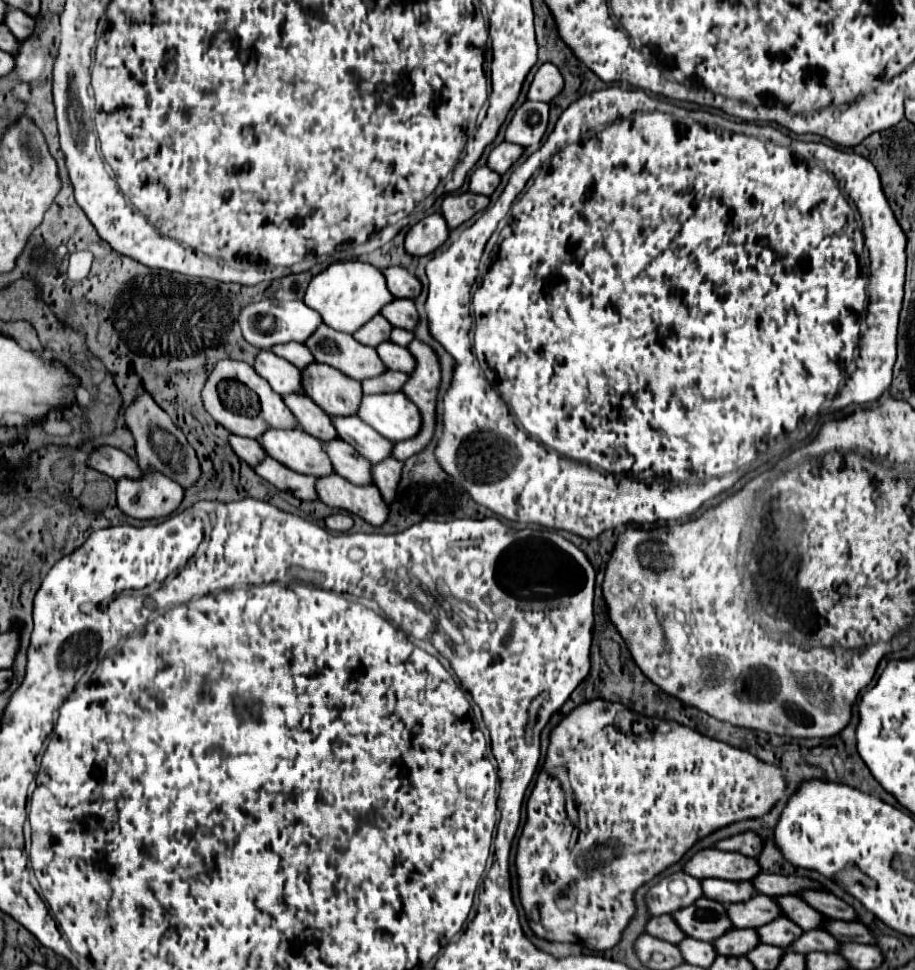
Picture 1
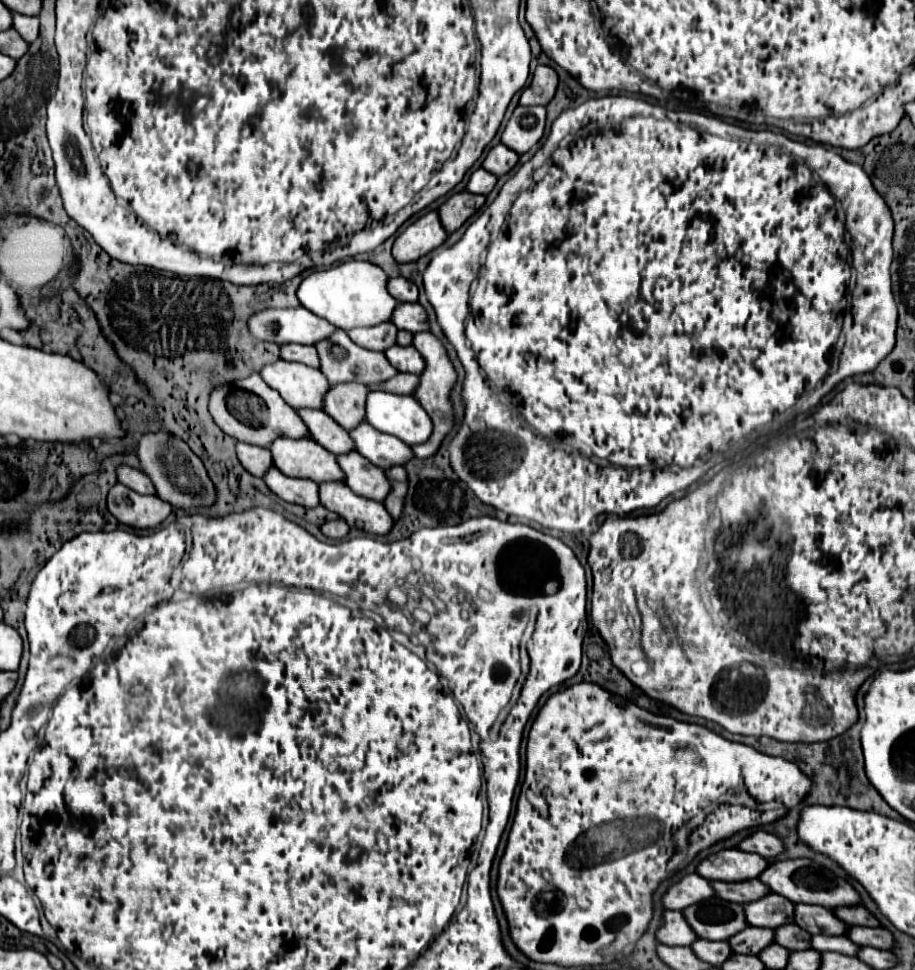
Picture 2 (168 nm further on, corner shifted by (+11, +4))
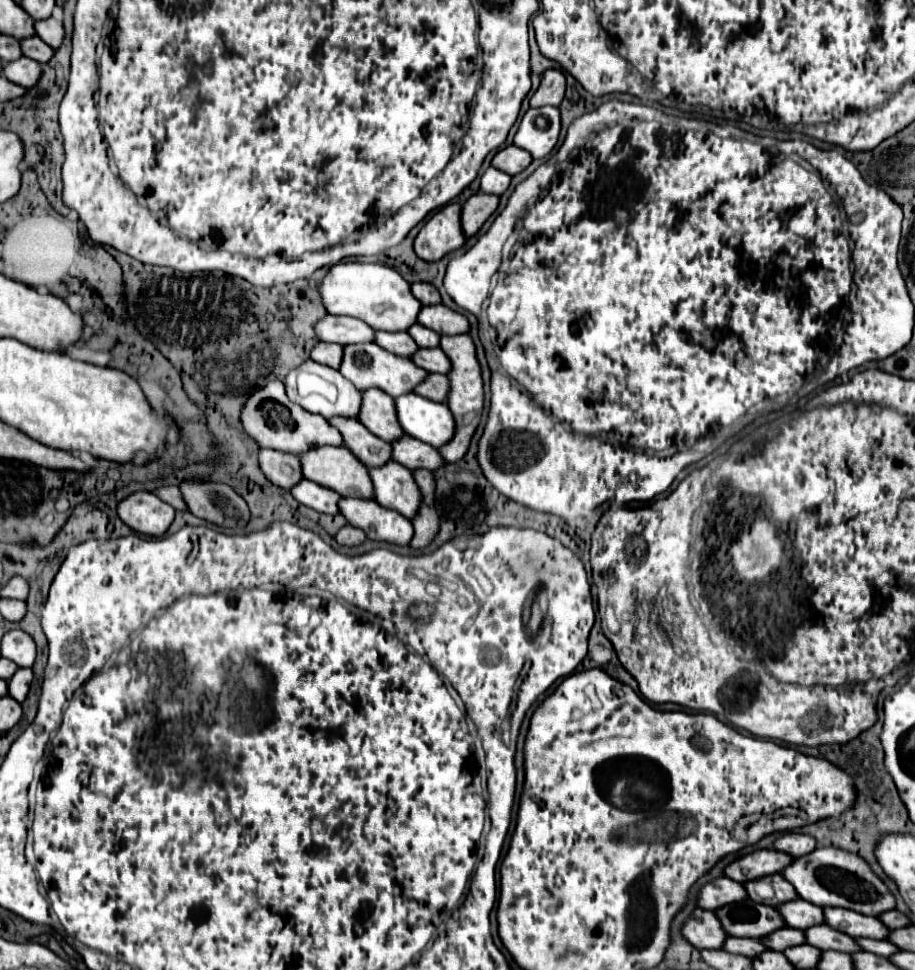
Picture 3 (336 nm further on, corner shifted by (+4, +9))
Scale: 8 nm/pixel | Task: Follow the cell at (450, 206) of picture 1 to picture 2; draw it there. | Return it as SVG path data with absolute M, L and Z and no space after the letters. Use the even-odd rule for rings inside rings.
M458 192L450 196L440 208L440 220L446 232L448 234L456 232L476 210L480 210L484 202L486 202L484 196L470 194L470 192Z

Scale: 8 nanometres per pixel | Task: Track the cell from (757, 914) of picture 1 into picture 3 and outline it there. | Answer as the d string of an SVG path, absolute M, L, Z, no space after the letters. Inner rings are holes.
M805 899L787 901L787 903L779 905L777 911L779 911L779 915L783 917L785 925L787 925L787 927L793 927L793 929L807 929L809 925L823 923L821 907L811 905L811 903L805 901Z

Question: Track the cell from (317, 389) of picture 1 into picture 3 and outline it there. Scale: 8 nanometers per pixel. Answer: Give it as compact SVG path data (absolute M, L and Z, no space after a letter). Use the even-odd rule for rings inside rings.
M381 389L361 391L361 409L357 419L387 443L393 441L397 433L403 433L401 425L397 425L397 415L393 413L393 399Z

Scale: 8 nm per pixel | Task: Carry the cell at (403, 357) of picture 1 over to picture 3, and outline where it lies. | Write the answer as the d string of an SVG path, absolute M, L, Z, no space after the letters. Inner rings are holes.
M421 347L411 355L411 361L417 367L425 369L427 373L447 373L449 371L449 359L445 357L445 353L441 353L439 347L433 347L433 349Z

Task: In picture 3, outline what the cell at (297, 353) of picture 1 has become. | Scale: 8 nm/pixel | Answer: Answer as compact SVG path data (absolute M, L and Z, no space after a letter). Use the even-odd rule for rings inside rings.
M319 341L311 349L311 359L317 361L317 363L323 363L323 365L329 365L333 369L339 369L339 363L341 363L341 345Z

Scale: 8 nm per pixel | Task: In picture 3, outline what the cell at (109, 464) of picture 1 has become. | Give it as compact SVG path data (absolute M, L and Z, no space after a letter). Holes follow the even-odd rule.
M163 485L163 487L157 487L155 491L153 491L157 497L161 497L163 501L167 501L171 507L175 507L175 509L187 509L187 505L185 505L185 501L183 501L183 497L181 497L181 493L179 493L179 489L175 487L175 485Z

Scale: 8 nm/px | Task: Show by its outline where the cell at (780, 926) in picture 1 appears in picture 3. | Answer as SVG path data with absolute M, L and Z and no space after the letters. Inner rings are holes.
M825 923L805 929L805 941L807 945L813 945L817 949L837 949L843 953L853 953L853 949L857 949L857 945L853 945L853 937L837 933L835 929L829 929Z

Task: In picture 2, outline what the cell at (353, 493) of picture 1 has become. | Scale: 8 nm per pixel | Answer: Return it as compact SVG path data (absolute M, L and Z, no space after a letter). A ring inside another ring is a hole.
M344 482L320 484L320 504L344 518L350 528L362 528L368 534L386 536L394 526L392 516L380 502L356 496Z

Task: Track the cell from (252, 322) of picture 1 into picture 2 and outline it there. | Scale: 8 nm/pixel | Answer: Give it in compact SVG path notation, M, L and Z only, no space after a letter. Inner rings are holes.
M304 306L292 310L284 308L284 310L256 312L248 320L248 326L256 338L276 344L286 344L286 342L314 344L320 342L322 338L330 338L330 334L338 330L336 326L312 314Z

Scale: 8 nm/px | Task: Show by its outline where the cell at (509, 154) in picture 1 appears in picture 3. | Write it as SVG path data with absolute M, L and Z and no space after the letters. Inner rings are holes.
M509 145L501 151L497 151L497 155L493 157L491 165L507 175L517 175L521 173L527 165L531 163L531 155L525 149L519 149L515 145Z

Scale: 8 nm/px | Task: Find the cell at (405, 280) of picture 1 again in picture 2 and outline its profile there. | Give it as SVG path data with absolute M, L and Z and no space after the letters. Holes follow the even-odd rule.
M406 278L388 280L388 290L400 302L418 302L418 286Z

